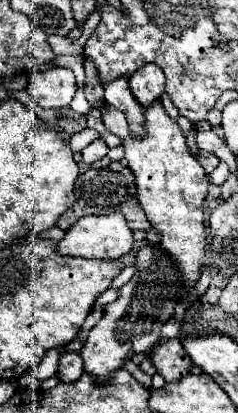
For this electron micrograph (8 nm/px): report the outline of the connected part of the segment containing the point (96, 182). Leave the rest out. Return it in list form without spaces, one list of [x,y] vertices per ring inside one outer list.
[[[111,161],[109,167],[99,169],[97,173],[89,171],[89,173],[79,175],[77,183],[75,183],[75,197],[77,197],[77,201],[57,219],[57,227],[61,227],[63,231],[67,231],[67,227],[71,227],[77,219],[81,219],[85,215],[109,215],[111,211],[121,211],[127,219],[129,229],[133,229],[133,231],[137,231],[137,229],[147,231],[151,227],[145,213],[141,211],[141,205],[137,203],[133,173],[129,171],[127,165],[123,165],[119,161]]]

